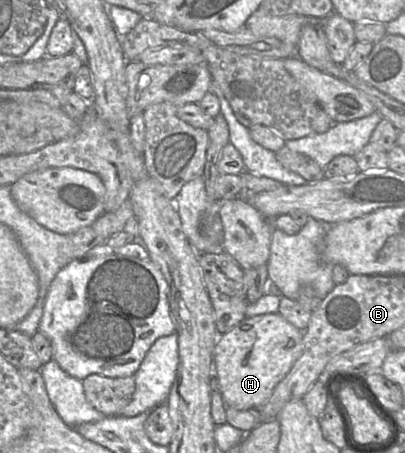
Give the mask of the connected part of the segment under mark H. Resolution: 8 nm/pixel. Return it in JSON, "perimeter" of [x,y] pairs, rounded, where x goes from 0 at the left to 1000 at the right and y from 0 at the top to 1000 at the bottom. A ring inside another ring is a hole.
{"perimeter":[[[689,691],[605,700],[588,717],[543,740],[526,779],[526,812],[556,896],[585,905],[642,901],[746,781],[748,740],[751,731],[706,709]]]}

